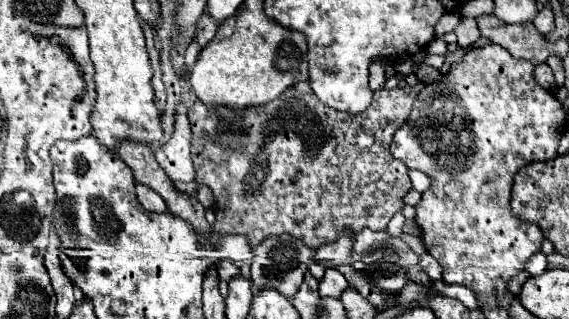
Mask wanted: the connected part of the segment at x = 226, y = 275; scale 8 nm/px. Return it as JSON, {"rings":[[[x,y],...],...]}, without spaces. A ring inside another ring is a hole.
{"rings":[[[222,260],[217,265],[217,271],[219,278],[226,282],[229,282],[232,278],[241,274],[240,269],[234,265],[230,260]]]}

